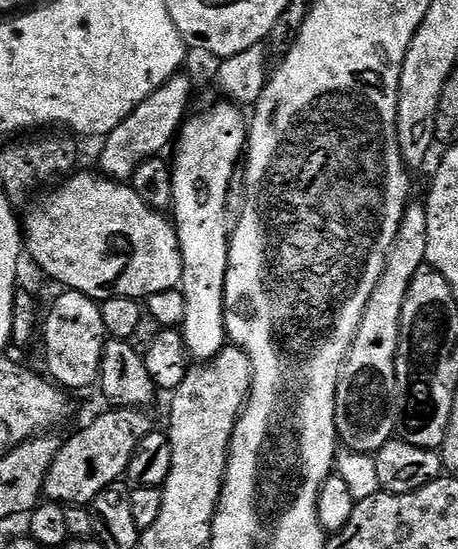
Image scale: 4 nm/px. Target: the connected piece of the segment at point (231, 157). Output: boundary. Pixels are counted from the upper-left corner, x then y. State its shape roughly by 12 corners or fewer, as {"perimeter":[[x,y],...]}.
{"perimeter":[[219,99],[173,145],[181,332],[196,362],[228,344],[230,183],[249,121]]}

